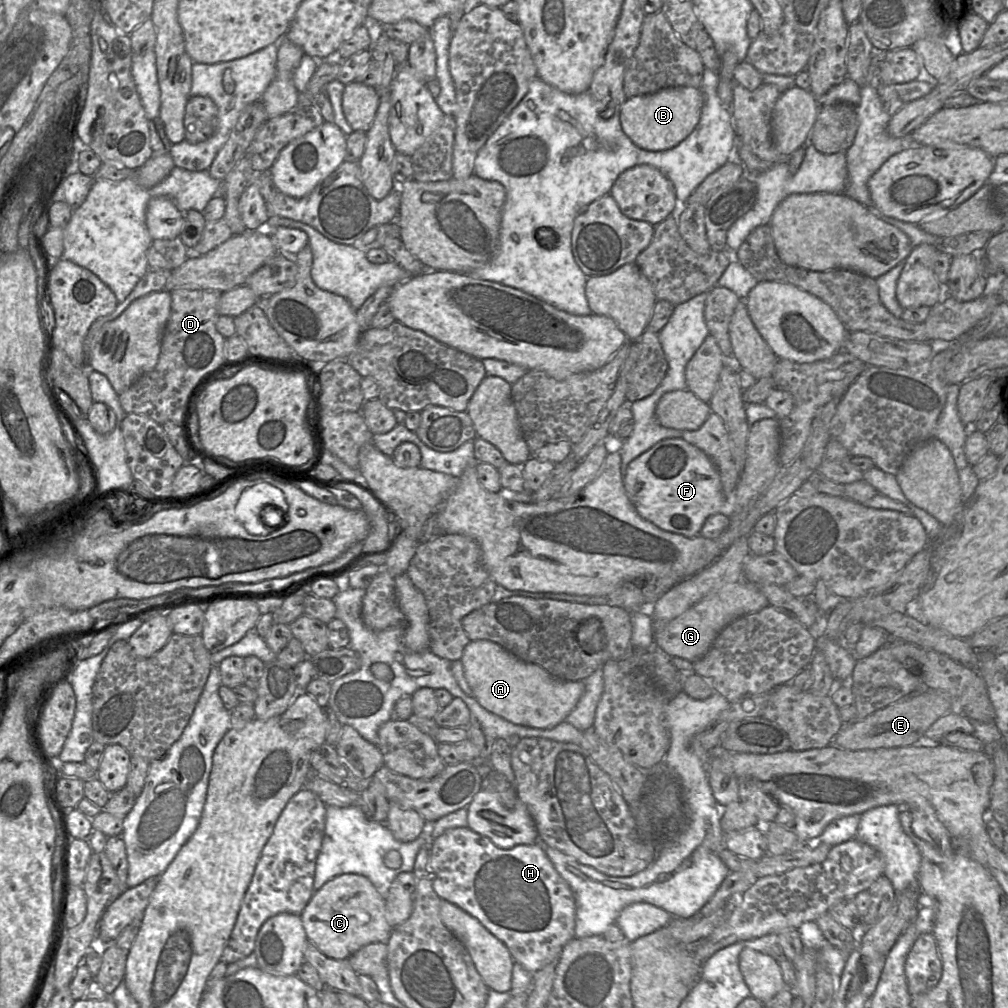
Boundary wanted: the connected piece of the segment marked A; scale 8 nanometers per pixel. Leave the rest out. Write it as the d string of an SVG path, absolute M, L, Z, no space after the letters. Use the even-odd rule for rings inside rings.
M473 640L461 657L466 680L477 702L489 712L517 725L551 729L564 722L585 691L583 681L565 681L525 662L490 640Z

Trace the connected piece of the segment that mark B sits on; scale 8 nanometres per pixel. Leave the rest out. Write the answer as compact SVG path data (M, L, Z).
M668 87L655 93L627 98L619 111L622 130L638 147L664 151L682 142L697 126L704 103L700 88Z

